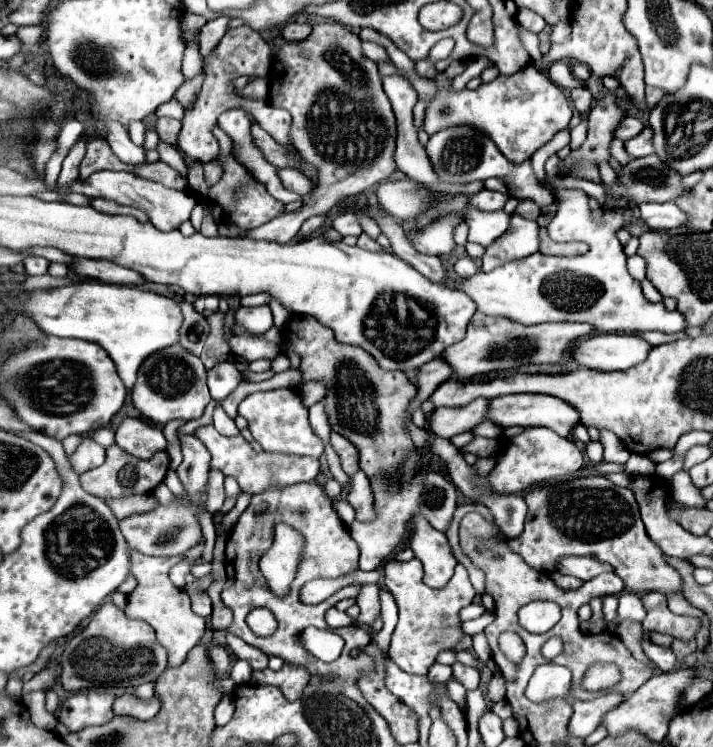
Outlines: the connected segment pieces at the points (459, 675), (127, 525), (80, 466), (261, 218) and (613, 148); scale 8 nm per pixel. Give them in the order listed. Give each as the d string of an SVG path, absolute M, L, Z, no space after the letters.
M452 664L452 672L454 672L454 680L460 682L466 690L476 690L478 682L480 682L480 672L472 666L464 666L464 664Z
M180 434L180 442L182 442L184 460L178 466L178 474L180 474L180 482L186 490L186 496L176 498L174 504L170 504L170 506L158 504L158 508L148 514L132 514L132 516L120 520L120 530L122 530L128 546L142 554L180 556L186 550L190 550L192 546L196 546L198 542L202 542L202 528L198 522L198 512L206 510L204 502L206 502L206 494L208 494L206 486L208 486L208 474L210 474L210 452L194 436Z
M86 436L86 438L82 438L80 446L76 448L76 452L68 460L70 460L74 472L82 474L86 470L100 466L104 462L104 452L106 450L102 446L98 446L98 442L94 442L90 436Z
M218 154L218 158L214 158L214 162L218 162L224 168L220 180L214 186L206 184L202 162L192 162L188 166L188 184L190 184L190 190L198 198L218 204L222 208L222 212L228 216L228 222L232 222L240 230L250 230L250 228L258 228L258 226L266 224L268 220L282 216L286 212L284 206L274 206L274 198L268 194L266 186L262 182L258 182L254 176L250 176L250 172L240 162L236 162L236 158L232 154L226 154L226 156Z
M622 140L610 142L610 154L614 156L614 160L616 160L618 164L626 164L626 162L630 160L630 156L624 154L624 142L622 142Z

